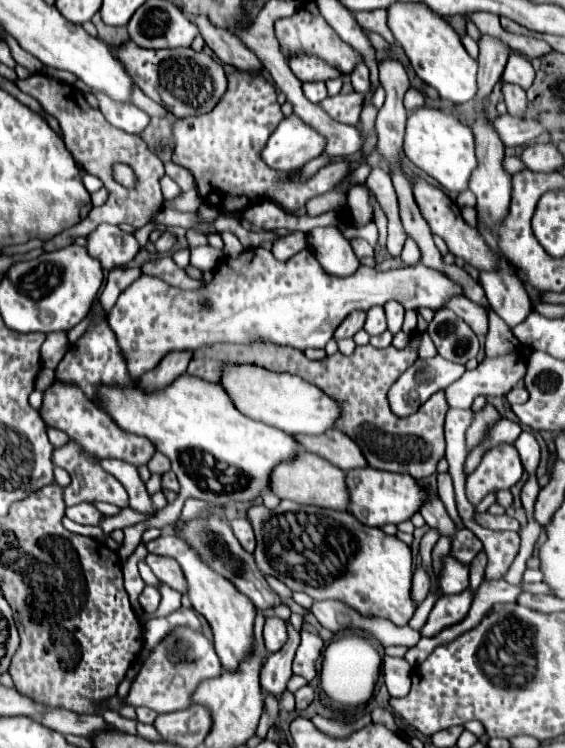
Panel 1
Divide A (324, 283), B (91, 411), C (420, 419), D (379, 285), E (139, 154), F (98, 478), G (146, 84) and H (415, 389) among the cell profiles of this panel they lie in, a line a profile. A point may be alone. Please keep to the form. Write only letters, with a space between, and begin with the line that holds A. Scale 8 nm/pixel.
A D
B
C
E
F
G
H

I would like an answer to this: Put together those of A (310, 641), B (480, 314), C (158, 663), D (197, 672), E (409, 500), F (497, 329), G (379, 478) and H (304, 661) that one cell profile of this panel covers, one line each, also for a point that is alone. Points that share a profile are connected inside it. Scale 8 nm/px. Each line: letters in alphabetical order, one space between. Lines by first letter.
A H
B
C D
E G
F

